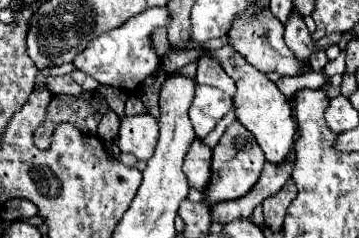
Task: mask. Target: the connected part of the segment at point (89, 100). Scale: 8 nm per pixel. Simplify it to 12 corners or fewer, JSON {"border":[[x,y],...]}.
{"border":[[98,91],[52,97],[34,145],[48,149],[64,121],[96,135],[108,105]]}

